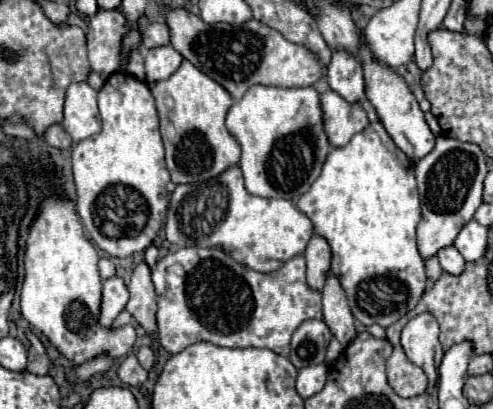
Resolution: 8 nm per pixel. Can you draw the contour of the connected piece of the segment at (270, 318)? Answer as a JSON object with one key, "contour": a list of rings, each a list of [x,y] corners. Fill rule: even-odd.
{"contour":[[[188,246],[170,250],[152,270],[152,282],[158,296],[158,336],[160,346],[170,354],[178,354],[194,342],[206,340],[226,348],[268,348],[276,354],[290,354],[290,338],[294,330],[310,318],[322,320],[322,292],[312,290],[306,282],[304,254],[284,262],[278,270],[262,274],[240,262],[220,248]]]}

